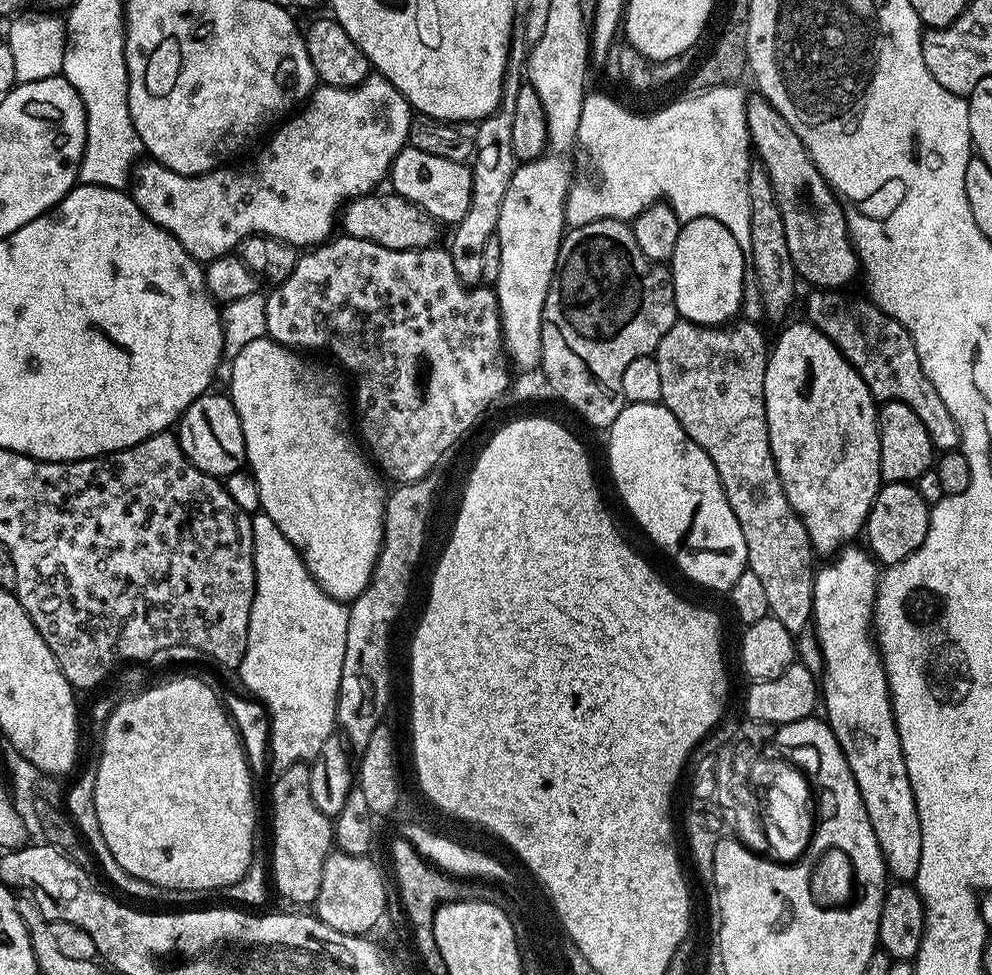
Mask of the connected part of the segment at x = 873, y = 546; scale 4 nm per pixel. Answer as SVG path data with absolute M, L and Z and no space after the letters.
M915 483L884 484L880 493L874 498L872 509L868 515L866 525L867 551L884 566L902 562L906 558L910 558L910 554L914 554L914 550L918 550L918 546L922 546L928 533L929 522L930 505L922 498Z

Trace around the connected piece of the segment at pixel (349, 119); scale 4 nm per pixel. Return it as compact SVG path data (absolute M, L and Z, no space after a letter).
M370 74L357 88L335 88L329 84L317 87L297 112L300 113L293 120L285 119L285 124L275 129L272 141L249 168L219 166L200 176L180 176L157 162L137 163L130 177L133 202L201 262L227 256L240 241L257 234L273 236L297 250L323 244L333 235L332 227L337 227L342 205L355 196L367 196L379 189L376 187L380 179L389 175L394 158L408 144L414 110L389 80Z

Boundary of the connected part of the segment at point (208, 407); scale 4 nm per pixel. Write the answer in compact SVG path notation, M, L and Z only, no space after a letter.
M212 390L190 402L178 421L179 428L178 439L182 450L191 464L198 466L198 470L217 478L226 478L245 467L248 455L242 422L238 422L238 410L234 410L227 395L219 396L216 390Z

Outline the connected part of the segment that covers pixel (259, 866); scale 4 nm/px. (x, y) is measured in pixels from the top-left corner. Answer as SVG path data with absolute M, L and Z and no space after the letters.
M81 767L79 769L80 777L73 782L68 788L68 804L66 803L66 811L72 817L89 853L100 863L102 871L108 875L108 880L112 884L117 884L122 891L133 901L149 900L149 905L163 906L168 910L179 910L182 912L201 912L207 908L219 908L224 905L243 906L248 910L259 909L259 904L264 904L268 900L268 888L270 892L270 872L260 858L253 859L252 864L246 870L246 874L242 878L238 878L238 882L234 882L234 886L222 886L214 890L174 890L173 888L163 888L157 884L146 882L142 878L134 878L126 870L122 870L122 866L118 866L118 862L114 862L114 854L110 854L110 850L106 846L106 838L102 838L102 830L98 826L98 818L94 810L94 778L96 777L95 767Z

